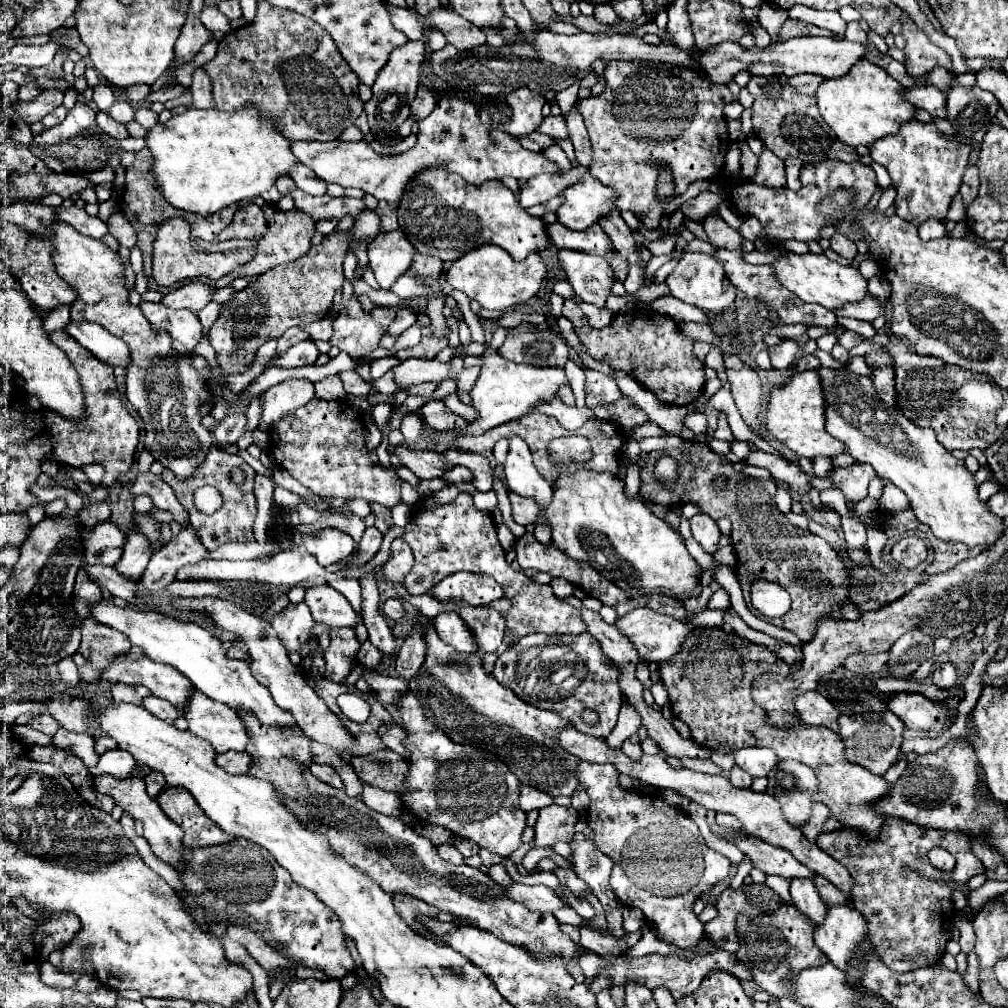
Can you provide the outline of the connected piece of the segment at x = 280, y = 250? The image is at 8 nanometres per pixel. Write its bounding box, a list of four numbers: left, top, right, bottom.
[245,200,313,276]

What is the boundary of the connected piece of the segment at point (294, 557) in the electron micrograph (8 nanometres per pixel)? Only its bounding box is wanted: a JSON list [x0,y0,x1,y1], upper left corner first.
[177,548,327,586]

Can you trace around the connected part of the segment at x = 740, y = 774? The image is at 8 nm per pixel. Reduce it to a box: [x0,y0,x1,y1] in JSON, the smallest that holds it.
[731,766,753,788]

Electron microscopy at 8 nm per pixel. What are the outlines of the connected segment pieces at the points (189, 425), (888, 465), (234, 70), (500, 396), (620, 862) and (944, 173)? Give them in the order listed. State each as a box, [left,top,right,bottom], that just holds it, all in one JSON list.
[[51,222,213,480],[819,370,1005,550],[203,2,363,140],[425,348,567,448],[577,762,731,948],[869,120,971,226]]

